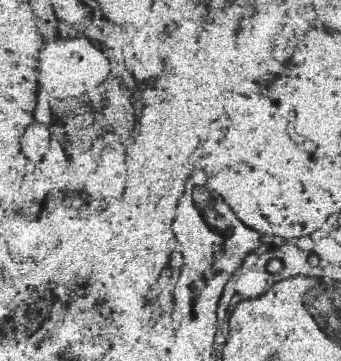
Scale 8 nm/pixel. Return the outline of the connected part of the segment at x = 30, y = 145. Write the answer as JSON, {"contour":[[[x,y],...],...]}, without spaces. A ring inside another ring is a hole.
{"contour":[[[32,124],[26,128],[22,140],[20,140],[20,154],[32,162],[40,160],[48,152],[48,130],[46,126]]]}

